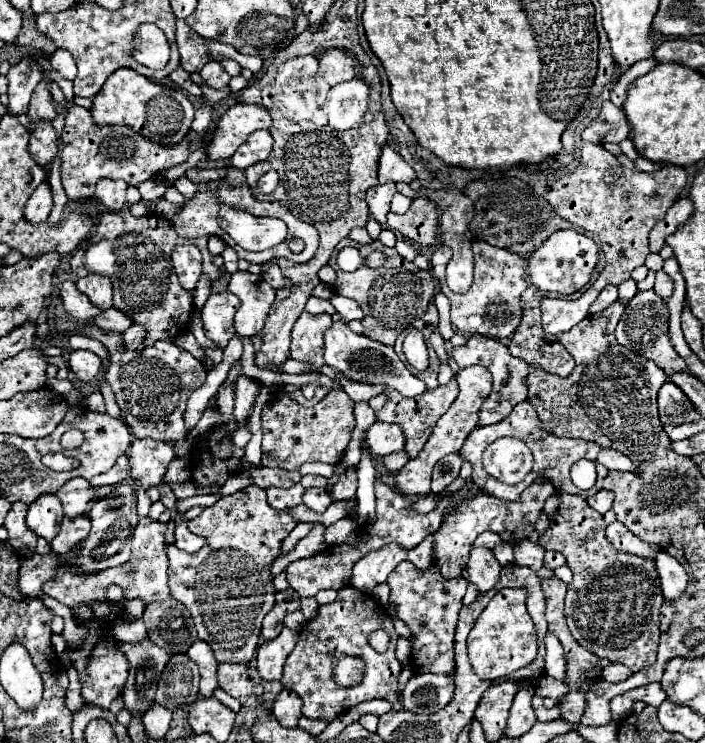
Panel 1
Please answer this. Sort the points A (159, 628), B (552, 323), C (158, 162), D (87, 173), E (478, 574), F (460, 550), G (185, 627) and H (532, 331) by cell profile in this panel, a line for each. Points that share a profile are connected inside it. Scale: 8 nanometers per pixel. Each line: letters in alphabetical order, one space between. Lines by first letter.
A G
B
C D
E
F
H

